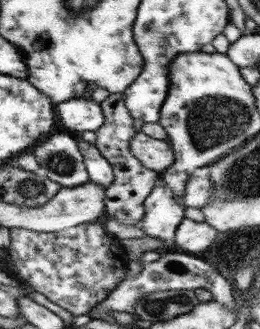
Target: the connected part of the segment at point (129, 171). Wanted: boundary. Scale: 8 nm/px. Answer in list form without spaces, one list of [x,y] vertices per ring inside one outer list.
[[[123,93],[108,94],[97,104],[103,115],[103,122],[96,131],[93,131],[95,133],[93,144],[111,165],[114,177],[104,190],[105,214],[122,225],[138,226],[144,213],[143,201],[158,181],[160,173],[144,168],[144,165],[129,152],[129,141],[136,131],[132,128],[133,119],[123,104]]]

